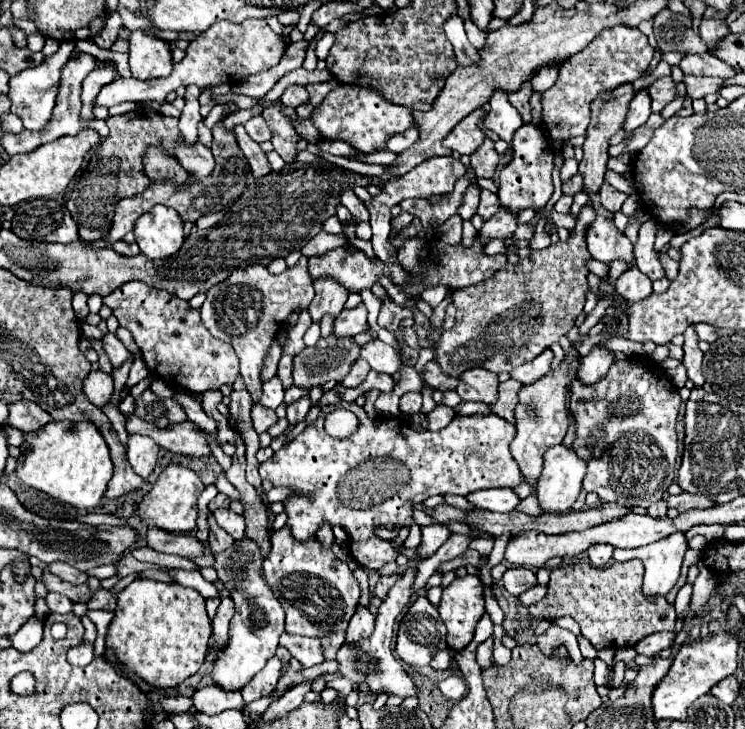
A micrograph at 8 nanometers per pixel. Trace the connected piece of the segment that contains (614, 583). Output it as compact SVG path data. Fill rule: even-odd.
M639 559L609 565L603 569L603 575L597 575L597 571L585 571L585 565L561 565L551 571L547 595L539 601L539 607L543 609L541 615L543 617L571 615L579 623L583 637L587 637L595 649L633 647L637 641L641 641L651 633L675 629L675 607L665 597L645 599L641 583L643 583L643 563Z

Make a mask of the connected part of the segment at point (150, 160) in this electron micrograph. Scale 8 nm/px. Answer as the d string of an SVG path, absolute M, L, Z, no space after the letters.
M149 147L145 155L145 175L149 175L151 181L173 179L175 183L185 183L187 171L173 155L165 155L165 151L161 151L159 147Z

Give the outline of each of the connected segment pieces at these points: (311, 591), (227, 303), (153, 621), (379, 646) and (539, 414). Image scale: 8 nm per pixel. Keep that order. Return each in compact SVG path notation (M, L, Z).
M287 525L273 531L271 553L263 561L263 573L285 609L287 633L321 639L333 631L347 629L359 601L359 581L347 563L337 559L331 549L325 549L317 537L297 543Z
M301 257L293 267L289 267L281 275L271 275L263 265L247 265L237 273L231 273L225 281L213 287L207 293L205 303L201 305L203 325L215 335L229 343L241 359L241 377L253 397L257 401L261 397L261 379L259 373L263 369L263 359L267 355L269 345L277 337L277 331L283 327L285 317L291 311L307 309L315 289L313 279L309 279L307 257Z
M137 579L117 593L117 609L105 637L105 647L113 649L117 663L123 663L127 671L139 675L151 687L169 689L177 687L181 681L199 671L209 649L209 639L211 639L211 619L207 617L205 599L201 597L201 593L189 587L181 587L179 583Z
M413 561L409 565L409 569L401 575L401 579L389 589L385 601L381 603L379 607L379 615L377 615L377 621L375 621L375 631L369 639L363 639L361 643L357 645L343 645L339 651L337 651L337 661L339 661L339 667L341 667L341 675L347 677L353 685L359 685L363 681L369 683L369 687L379 693L379 691L385 691L389 695L399 695L399 697L417 697L417 687L413 683L413 679L403 671L401 663L393 659L393 653L391 653L391 635L393 635L393 623L395 623L395 617L401 613L403 607L407 607L411 603L411 597L413 597L413 581L415 581L415 575L417 575L417 561Z
M571 345L571 351L565 353L565 359L561 361L561 367L557 371L549 371L545 377L531 385L523 385L519 391L519 405L515 407L515 429L517 435L511 443L511 455L519 463L523 481L529 483L535 489L535 483L543 471L543 455L549 447L562 443L567 427L569 427L569 411L565 407L569 385L573 379L577 379L577 367L579 367L581 355Z

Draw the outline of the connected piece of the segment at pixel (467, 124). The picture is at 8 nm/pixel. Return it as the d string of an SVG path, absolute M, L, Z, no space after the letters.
M477 109L469 113L469 117L465 117L461 123L457 123L457 127L453 127L453 131L443 139L443 147L449 147L461 155L471 155L485 141L485 133L477 127L481 115L483 109Z

